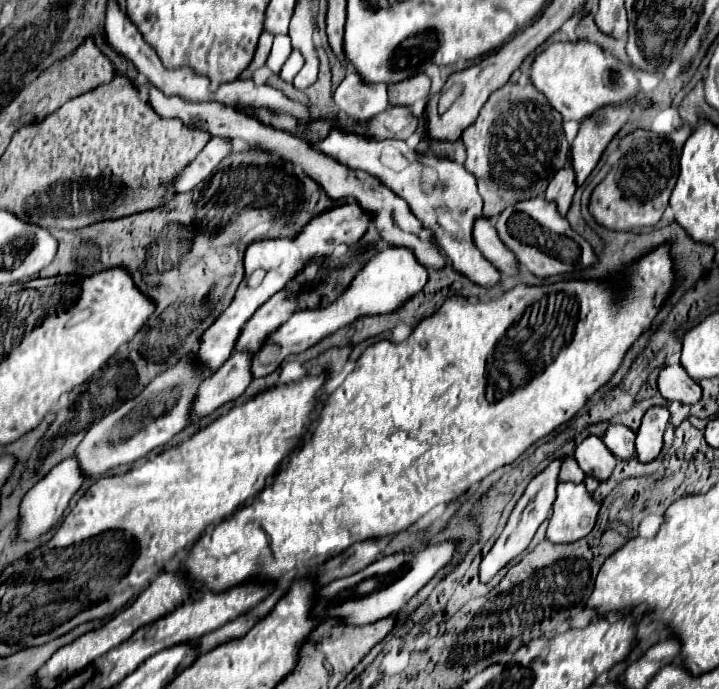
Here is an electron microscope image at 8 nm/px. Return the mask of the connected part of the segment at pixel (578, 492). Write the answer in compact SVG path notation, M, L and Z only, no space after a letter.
M561 482L557 500L547 528L547 540L553 544L571 544L585 538L599 516L601 504L585 490L583 484Z

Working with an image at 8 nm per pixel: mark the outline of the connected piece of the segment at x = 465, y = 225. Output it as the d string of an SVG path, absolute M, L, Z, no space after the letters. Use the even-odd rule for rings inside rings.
M337 128L331 130L331 134L323 142L319 142L319 150L353 170L363 170L379 178L383 186L401 196L409 204L411 212L415 212L415 216L423 222L423 226L435 232L437 244L441 246L441 250L459 274L467 276L473 284L481 288L495 288L499 284L501 274L489 260L483 258L483 254L473 244L473 224L481 216L483 198L477 192L475 176L471 176L461 164L437 160L435 156L419 156L401 140L375 142L363 136L349 136L347 132L341 132ZM425 168L433 168L437 176L433 186L429 186L429 192L421 190L421 172Z

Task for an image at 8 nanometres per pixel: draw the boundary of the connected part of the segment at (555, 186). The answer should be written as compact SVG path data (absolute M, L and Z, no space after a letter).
M559 170L555 174L555 178L549 182L545 198L551 200L551 202L555 202L557 212L561 216L565 216L567 210L569 210L569 206L571 206L575 190L577 190L577 186L575 186L575 174L573 174L573 170Z

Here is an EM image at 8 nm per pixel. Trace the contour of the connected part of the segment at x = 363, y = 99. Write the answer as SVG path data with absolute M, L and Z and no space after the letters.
M349 72L333 94L335 104L353 120L369 120L387 108L387 86L365 84L355 72Z

